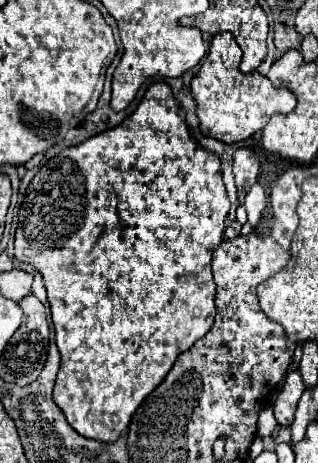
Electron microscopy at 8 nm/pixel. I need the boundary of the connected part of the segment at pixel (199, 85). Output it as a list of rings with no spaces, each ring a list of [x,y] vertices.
[[[230,32],[216,34],[206,60],[192,78],[192,94],[198,104],[200,130],[204,136],[216,138],[224,144],[236,144],[260,132],[272,114],[288,114],[296,108],[296,96],[286,88],[274,88],[260,72],[244,74],[240,68],[240,46]]]

